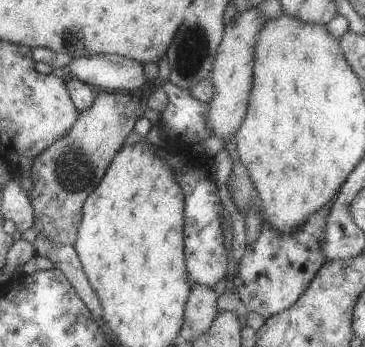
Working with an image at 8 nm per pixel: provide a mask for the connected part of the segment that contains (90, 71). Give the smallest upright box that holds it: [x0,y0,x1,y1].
[64,53,146,92]

